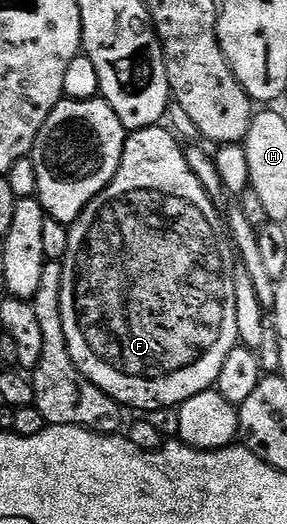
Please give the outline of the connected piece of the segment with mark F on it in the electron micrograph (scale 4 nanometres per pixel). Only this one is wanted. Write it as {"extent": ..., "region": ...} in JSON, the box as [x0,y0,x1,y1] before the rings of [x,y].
{"extent":[60,126,239,410],"region":[[[155,126],[152,128],[142,128],[138,132],[130,132],[126,137],[126,145],[122,151],[120,158],[120,166],[116,170],[116,174],[112,178],[112,182],[108,182],[108,186],[100,193],[96,194],[96,198],[92,198],[92,202],[88,202],[86,211],[81,212],[75,218],[73,224],[69,225],[70,233],[68,234],[68,250],[66,257],[62,262],[62,285],[60,286],[60,314],[64,322],[64,338],[68,342],[68,350],[72,354],[72,362],[76,362],[76,366],[86,375],[94,385],[100,390],[104,390],[104,394],[108,394],[118,404],[130,408],[144,408],[143,410],[151,410],[155,408],[168,408],[182,404],[188,398],[192,398],[201,392],[211,391],[218,383],[218,375],[220,370],[224,370],[224,358],[228,358],[228,354],[232,354],[232,350],[239,343],[238,331],[236,330],[236,286],[234,285],[234,265],[236,263],[236,253],[233,243],[230,239],[229,231],[224,230],[224,224],[218,221],[218,212],[215,201],[210,199],[208,193],[205,192],[204,186],[196,178],[196,174],[192,172],[192,167],[188,166],[186,161],[186,153],[183,146],[174,144],[174,136],[166,129],[166,126]]]}

